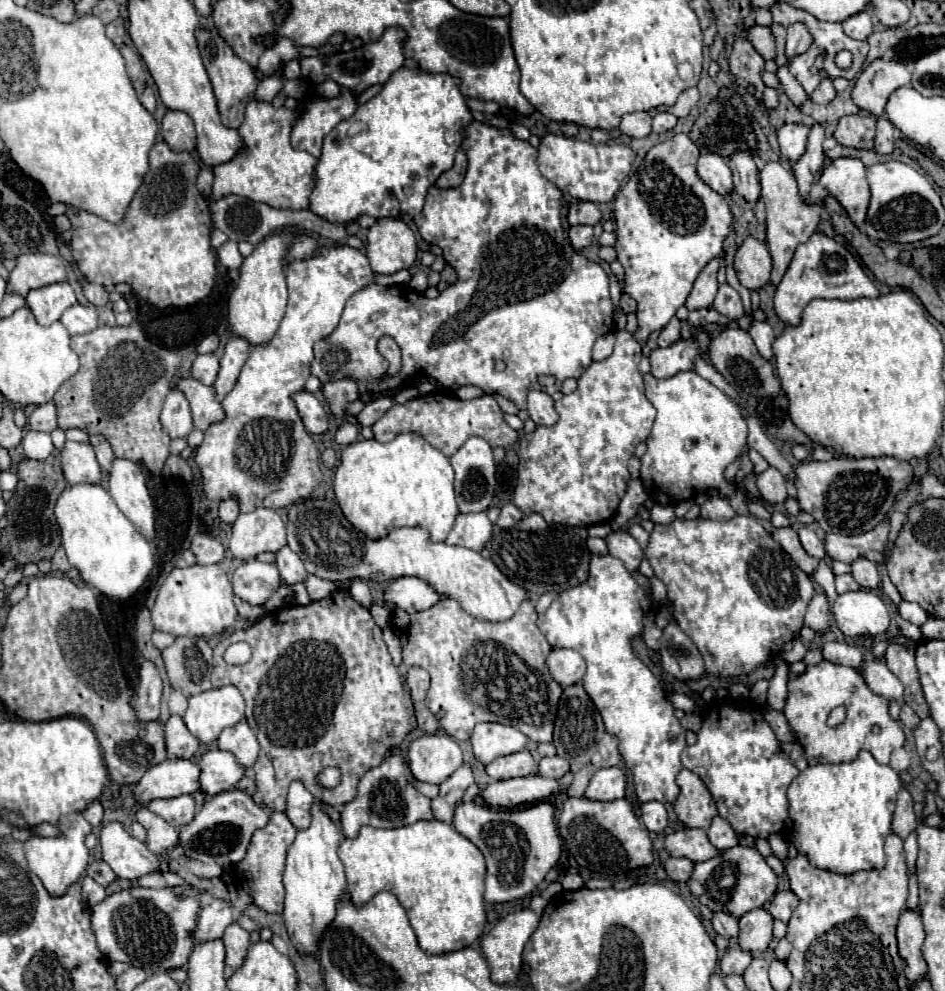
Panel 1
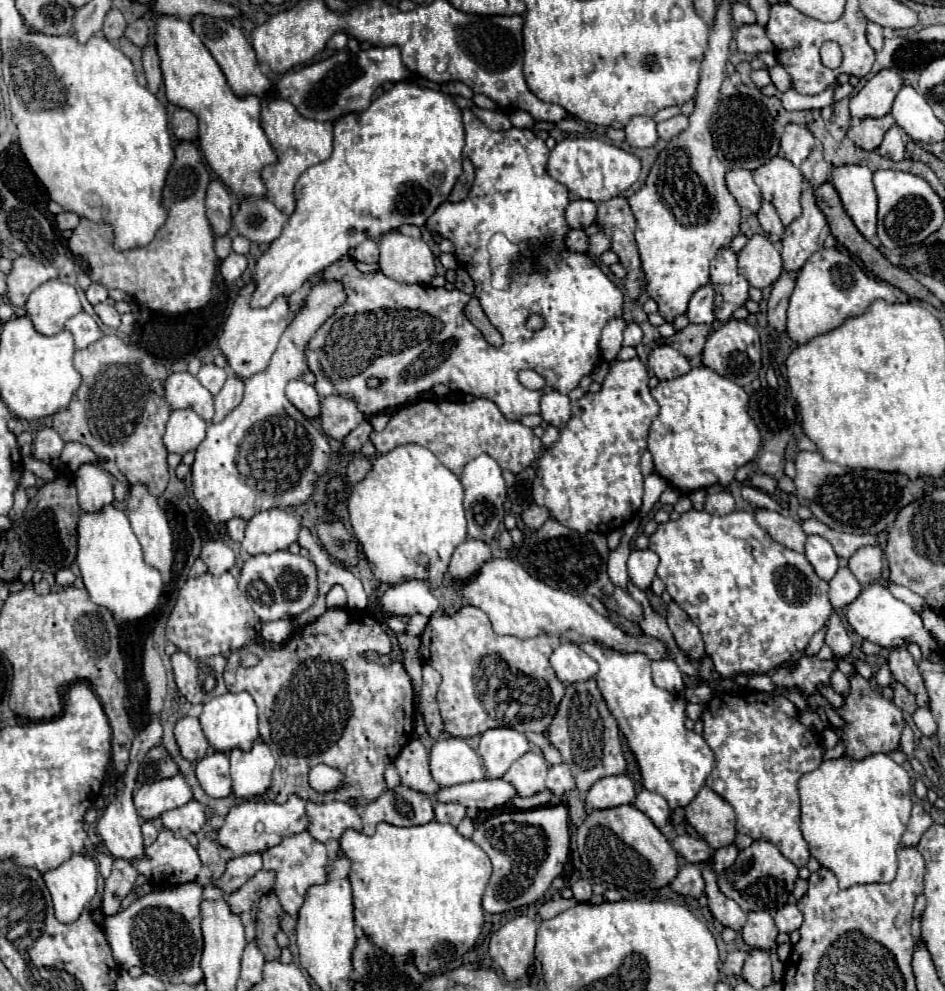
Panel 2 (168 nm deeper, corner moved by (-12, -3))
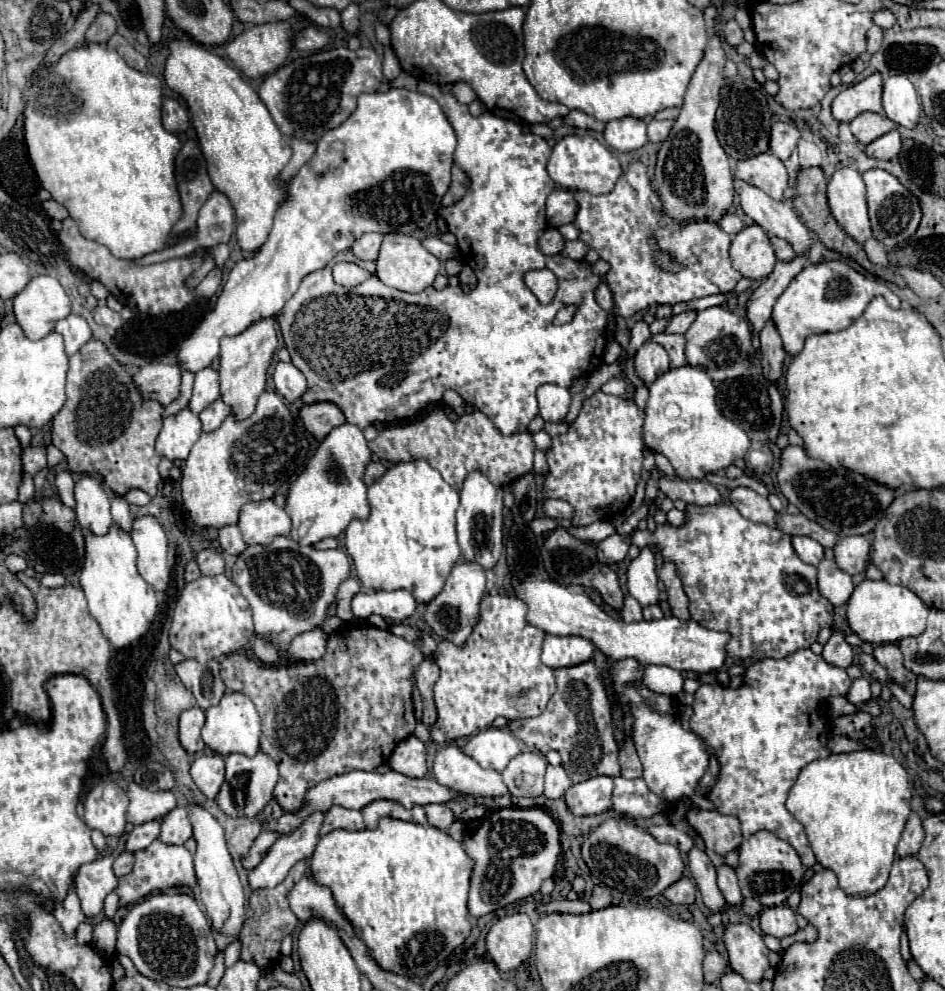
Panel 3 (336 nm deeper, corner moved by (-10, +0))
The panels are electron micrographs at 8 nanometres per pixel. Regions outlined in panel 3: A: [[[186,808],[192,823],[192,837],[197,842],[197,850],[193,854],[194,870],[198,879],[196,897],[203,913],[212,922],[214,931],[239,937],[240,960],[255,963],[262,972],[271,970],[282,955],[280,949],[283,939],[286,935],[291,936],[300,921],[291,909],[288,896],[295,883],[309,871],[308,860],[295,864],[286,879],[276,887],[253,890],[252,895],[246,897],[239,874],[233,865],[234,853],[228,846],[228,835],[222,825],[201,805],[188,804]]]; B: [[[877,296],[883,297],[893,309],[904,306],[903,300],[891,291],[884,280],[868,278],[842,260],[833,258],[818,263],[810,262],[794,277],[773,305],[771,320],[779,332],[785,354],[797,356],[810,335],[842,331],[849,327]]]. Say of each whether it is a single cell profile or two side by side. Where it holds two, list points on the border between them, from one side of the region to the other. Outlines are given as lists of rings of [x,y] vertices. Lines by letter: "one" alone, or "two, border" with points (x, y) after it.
A: two, border (247, 897), (244, 920), (238, 930), (238, 935)
B: one

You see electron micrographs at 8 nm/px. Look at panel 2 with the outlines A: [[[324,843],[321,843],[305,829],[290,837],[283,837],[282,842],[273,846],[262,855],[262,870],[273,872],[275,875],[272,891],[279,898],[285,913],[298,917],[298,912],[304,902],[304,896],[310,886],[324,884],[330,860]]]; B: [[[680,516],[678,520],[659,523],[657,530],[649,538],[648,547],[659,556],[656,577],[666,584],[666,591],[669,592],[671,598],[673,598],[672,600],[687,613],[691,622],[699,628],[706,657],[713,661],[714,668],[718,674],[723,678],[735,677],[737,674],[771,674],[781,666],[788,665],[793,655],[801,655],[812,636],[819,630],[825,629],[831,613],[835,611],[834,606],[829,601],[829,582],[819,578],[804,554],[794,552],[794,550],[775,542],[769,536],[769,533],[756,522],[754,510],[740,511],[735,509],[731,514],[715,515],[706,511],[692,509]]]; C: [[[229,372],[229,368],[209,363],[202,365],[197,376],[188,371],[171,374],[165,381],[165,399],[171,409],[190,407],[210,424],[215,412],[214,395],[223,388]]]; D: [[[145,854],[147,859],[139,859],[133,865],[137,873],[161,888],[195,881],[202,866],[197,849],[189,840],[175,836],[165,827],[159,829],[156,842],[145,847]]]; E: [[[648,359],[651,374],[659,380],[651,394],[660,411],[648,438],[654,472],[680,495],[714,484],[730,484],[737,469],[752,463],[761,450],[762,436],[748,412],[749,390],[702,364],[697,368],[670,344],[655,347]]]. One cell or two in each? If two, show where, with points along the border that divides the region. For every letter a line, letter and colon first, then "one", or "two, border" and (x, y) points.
A: one
B: one
C: two, border (195, 377), (205, 386), (214, 394)
D: one
E: two, border (693, 364), (682, 375), (659, 381)

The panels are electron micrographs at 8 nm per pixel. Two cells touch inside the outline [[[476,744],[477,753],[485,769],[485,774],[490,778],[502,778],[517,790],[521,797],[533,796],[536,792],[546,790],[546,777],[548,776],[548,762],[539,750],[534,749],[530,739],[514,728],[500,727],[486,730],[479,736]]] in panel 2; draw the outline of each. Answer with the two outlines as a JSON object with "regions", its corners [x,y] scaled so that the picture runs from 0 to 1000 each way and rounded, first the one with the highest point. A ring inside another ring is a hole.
{"regions":[[[[539,734],[514,737],[505,748],[508,747],[505,760],[519,785],[531,785],[543,769],[565,756],[554,740]]],[[[568,756],[558,759],[549,767],[543,769],[531,787],[539,789],[551,804],[564,803],[567,799],[578,797],[580,769]]]]}

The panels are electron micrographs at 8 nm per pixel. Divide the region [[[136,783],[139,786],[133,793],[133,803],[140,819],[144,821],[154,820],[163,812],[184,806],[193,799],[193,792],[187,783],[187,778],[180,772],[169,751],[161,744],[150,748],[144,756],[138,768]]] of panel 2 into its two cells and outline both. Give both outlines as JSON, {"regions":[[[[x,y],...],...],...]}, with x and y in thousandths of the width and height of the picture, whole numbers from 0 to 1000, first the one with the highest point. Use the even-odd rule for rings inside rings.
{"regions":[[[[169,751],[159,755],[156,762],[152,763],[148,775],[146,775],[144,790],[151,792],[166,789],[166,787],[172,787],[172,785],[182,785],[189,779],[188,772],[179,758]]],[[[193,779],[143,795],[141,810],[149,827],[159,828],[172,819],[189,815],[204,806],[202,793]]]]}

